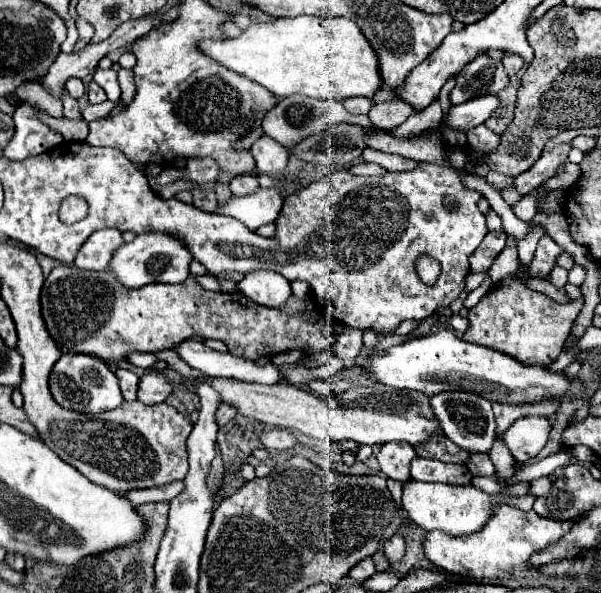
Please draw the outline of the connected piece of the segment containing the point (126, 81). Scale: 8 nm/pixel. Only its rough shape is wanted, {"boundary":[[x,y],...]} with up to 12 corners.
{"boundary":[[120,69],[121,101],[128,105],[136,93],[133,71]]}

